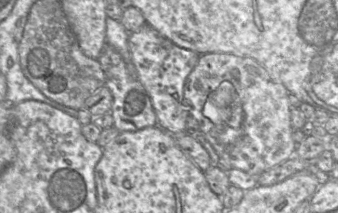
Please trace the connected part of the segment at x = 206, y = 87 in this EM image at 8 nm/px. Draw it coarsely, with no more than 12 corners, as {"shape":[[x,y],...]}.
{"shape":[[200,55],[193,128],[258,176],[295,154],[292,96],[254,59]]}

